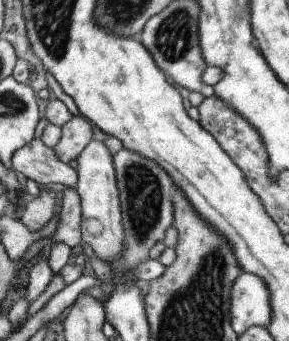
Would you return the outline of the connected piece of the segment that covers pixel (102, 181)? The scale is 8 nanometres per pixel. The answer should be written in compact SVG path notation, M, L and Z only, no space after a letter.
M90 139L76 160L77 191L81 207L80 244L92 249L94 255L110 264L125 249L124 228L120 213L113 157L101 141Z

